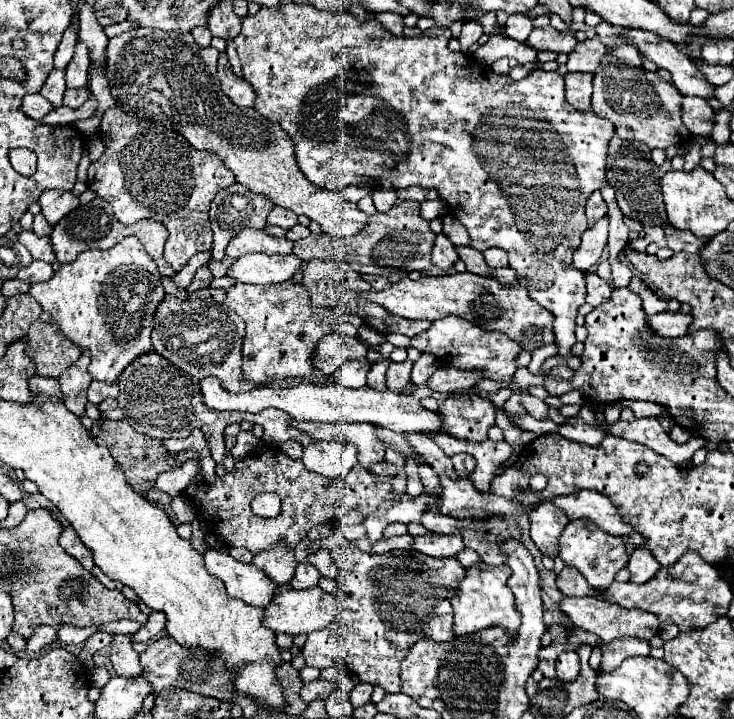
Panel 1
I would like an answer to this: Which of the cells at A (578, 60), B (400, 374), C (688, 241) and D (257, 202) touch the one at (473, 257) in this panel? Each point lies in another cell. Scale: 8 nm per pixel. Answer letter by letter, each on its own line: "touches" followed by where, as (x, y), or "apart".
A: apart
B: apart
C: apart
D: apart

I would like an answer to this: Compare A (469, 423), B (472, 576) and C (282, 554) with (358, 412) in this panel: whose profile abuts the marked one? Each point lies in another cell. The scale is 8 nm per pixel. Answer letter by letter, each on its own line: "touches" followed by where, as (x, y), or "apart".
A: touches (439, 420)
B: apart
C: apart

